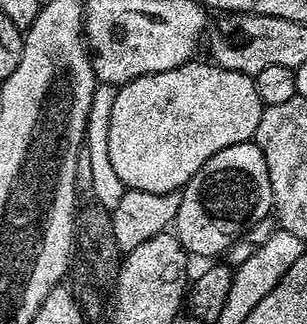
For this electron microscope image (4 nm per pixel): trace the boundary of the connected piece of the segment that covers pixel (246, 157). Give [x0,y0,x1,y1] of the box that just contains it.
[174,140,273,259]

